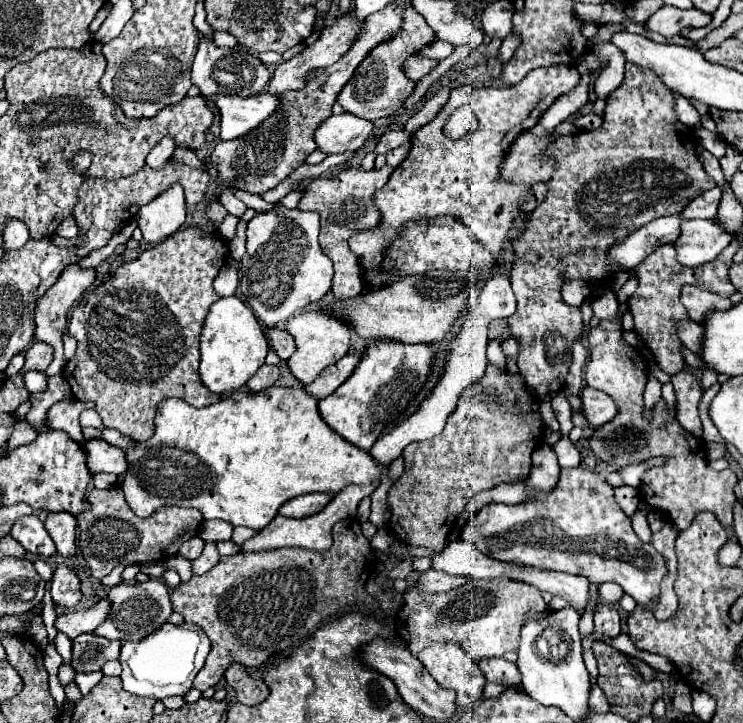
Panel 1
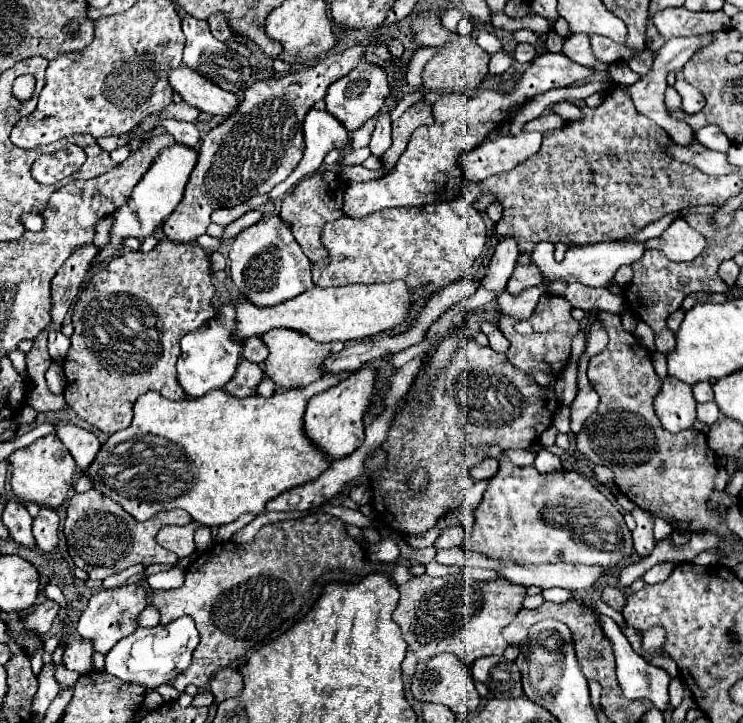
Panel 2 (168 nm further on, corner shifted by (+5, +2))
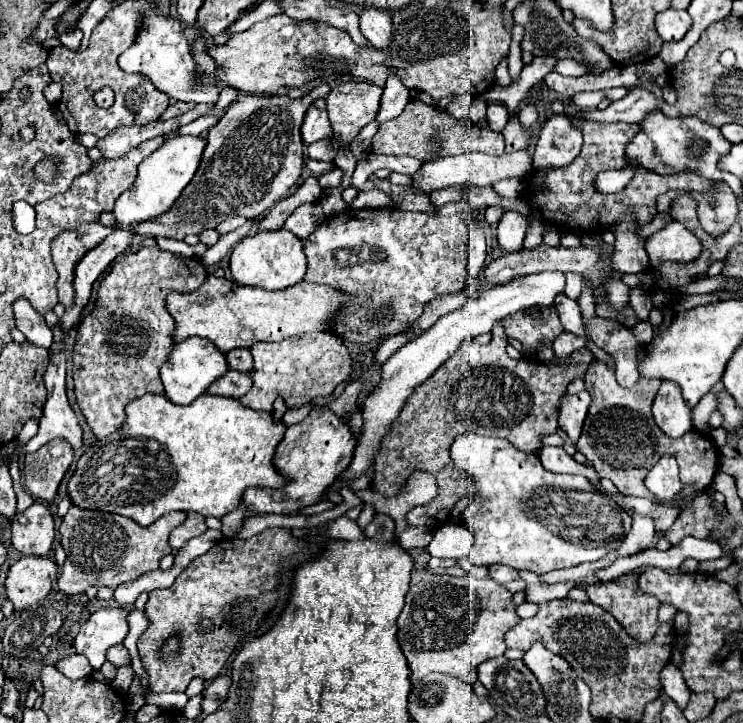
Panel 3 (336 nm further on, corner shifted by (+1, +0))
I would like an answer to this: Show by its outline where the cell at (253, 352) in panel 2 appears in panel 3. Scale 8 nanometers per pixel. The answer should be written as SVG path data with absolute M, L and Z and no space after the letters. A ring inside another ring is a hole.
M238 348L226 354L226 364L230 370L238 370L238 372L250 372L252 368L252 354L248 348Z

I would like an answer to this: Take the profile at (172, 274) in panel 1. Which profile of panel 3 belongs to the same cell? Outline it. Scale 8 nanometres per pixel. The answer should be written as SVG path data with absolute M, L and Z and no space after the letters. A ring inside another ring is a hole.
M158 246L140 248L138 252L118 256L106 276L100 280L100 290L96 298L96 306L92 312L78 324L76 344L72 352L72 378L78 408L84 414L88 426L96 434L96 438L106 438L114 434L124 424L126 404L148 394L162 394L164 386L160 382L160 366L168 360L174 340L174 320L166 310L166 296L170 292L192 292L206 280L206 268L198 258L184 258L172 252L164 252Z

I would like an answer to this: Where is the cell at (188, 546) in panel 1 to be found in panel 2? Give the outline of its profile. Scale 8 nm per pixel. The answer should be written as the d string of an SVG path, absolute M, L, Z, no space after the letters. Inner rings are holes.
M192 522L188 526L164 526L156 540L160 546L172 550L174 554L178 554L178 558L190 556L196 552L196 544L194 544L194 530L198 528L198 522Z

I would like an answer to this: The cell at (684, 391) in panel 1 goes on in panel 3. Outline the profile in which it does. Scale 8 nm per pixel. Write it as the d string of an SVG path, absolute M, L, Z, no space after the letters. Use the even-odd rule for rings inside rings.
M662 382L652 404L654 422L670 438L680 438L692 430L690 408L686 406L680 386L674 382Z

